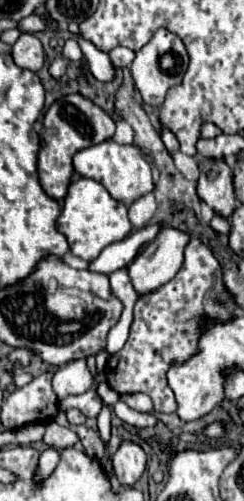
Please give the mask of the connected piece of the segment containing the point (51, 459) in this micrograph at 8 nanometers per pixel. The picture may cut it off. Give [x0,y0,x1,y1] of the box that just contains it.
[35,447,59,485]

